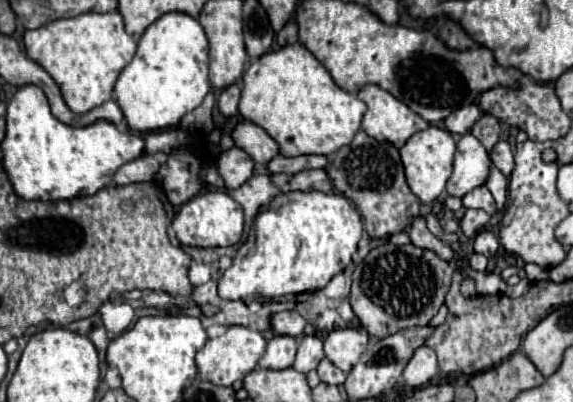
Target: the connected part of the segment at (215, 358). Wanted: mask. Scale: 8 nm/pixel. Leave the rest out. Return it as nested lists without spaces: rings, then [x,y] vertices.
[[[230,326],[226,334],[208,340],[204,348],[198,350],[196,354],[198,376],[218,386],[232,386],[236,380],[242,380],[256,368],[264,350],[266,350],[266,338],[260,332],[250,330],[246,326]]]

